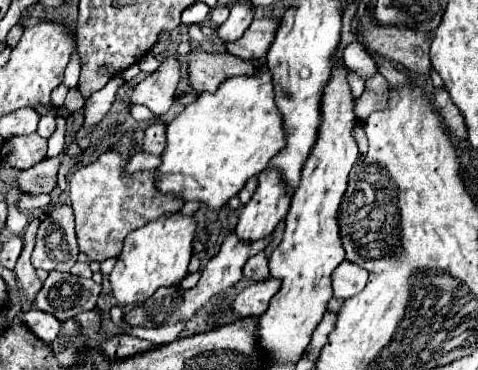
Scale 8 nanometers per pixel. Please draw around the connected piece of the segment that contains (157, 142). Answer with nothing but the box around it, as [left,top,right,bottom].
[141,121,165,155]

